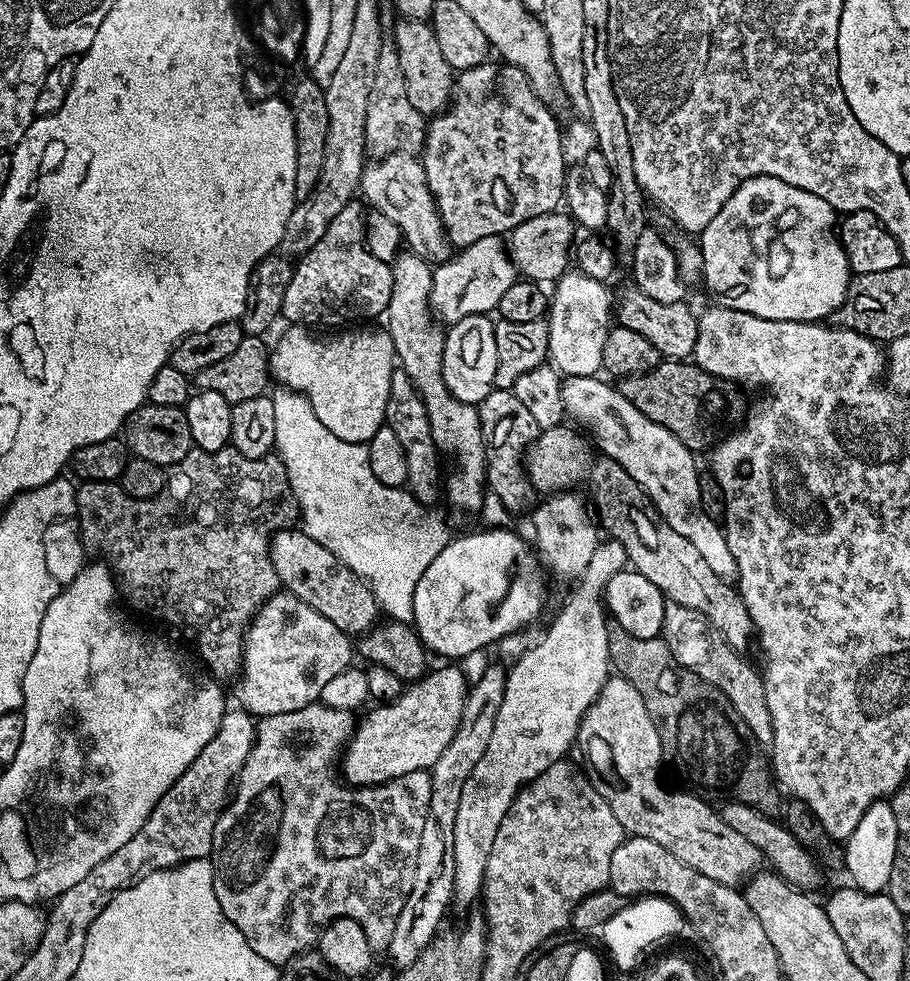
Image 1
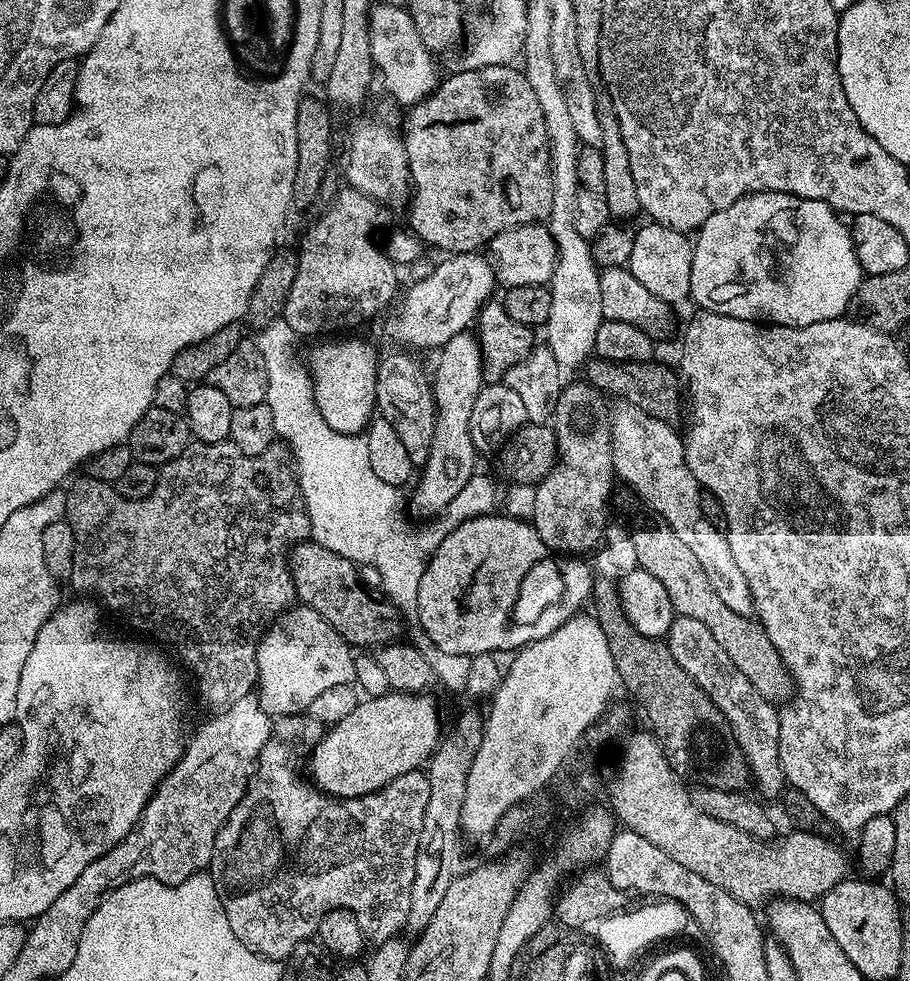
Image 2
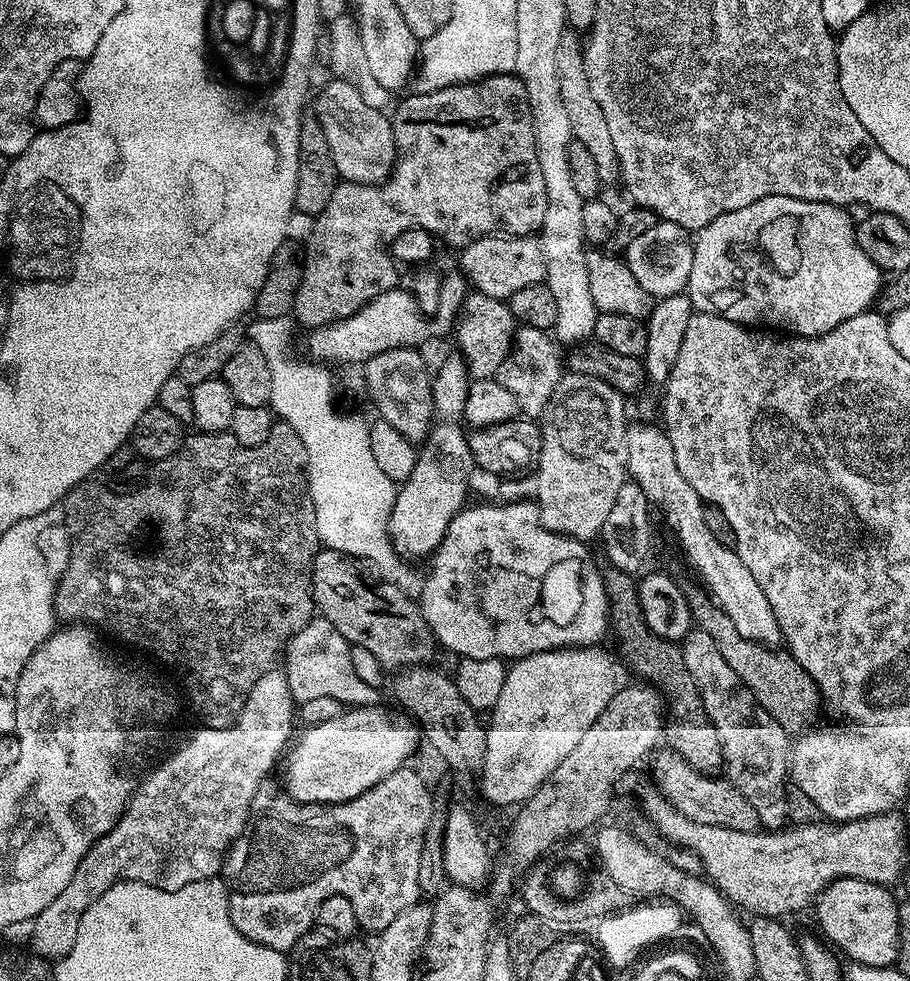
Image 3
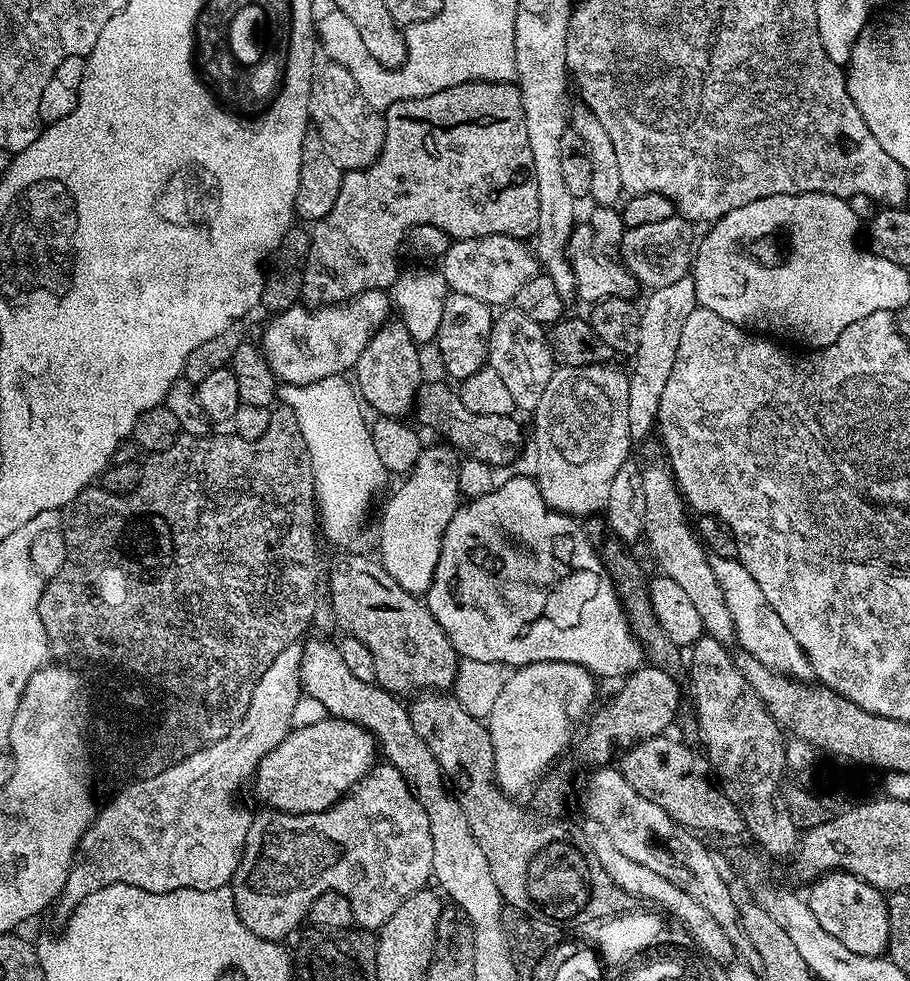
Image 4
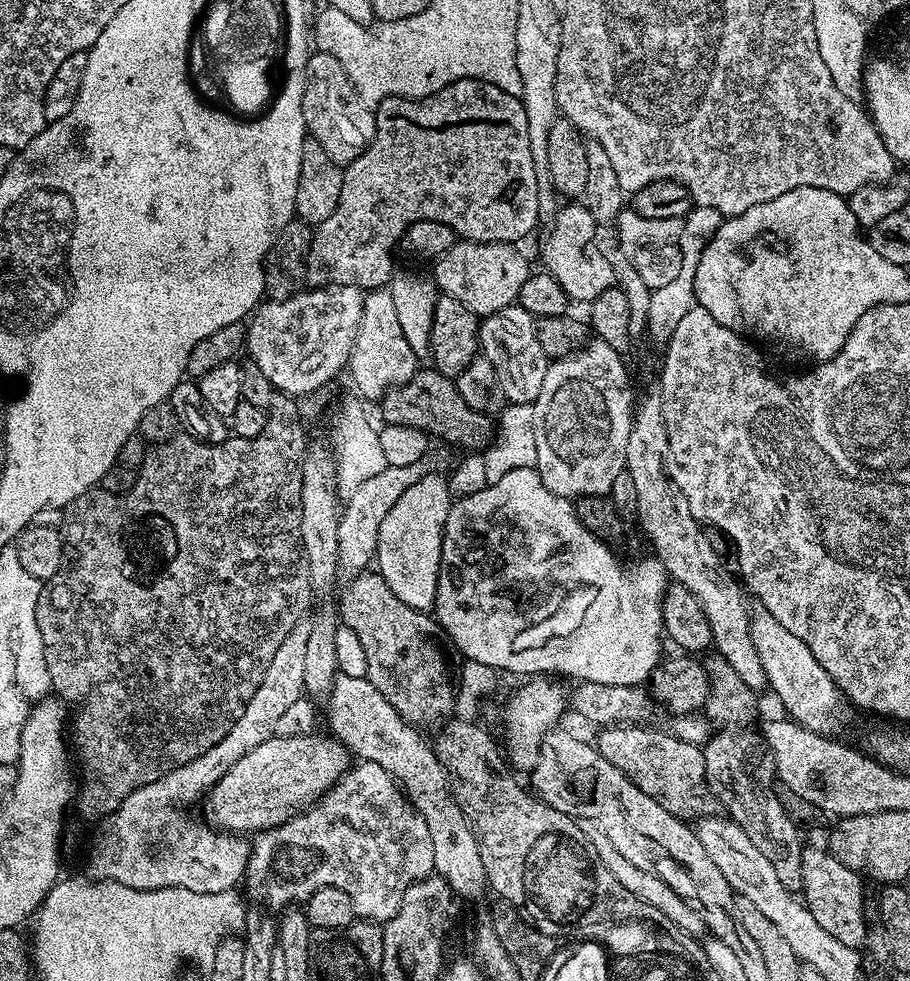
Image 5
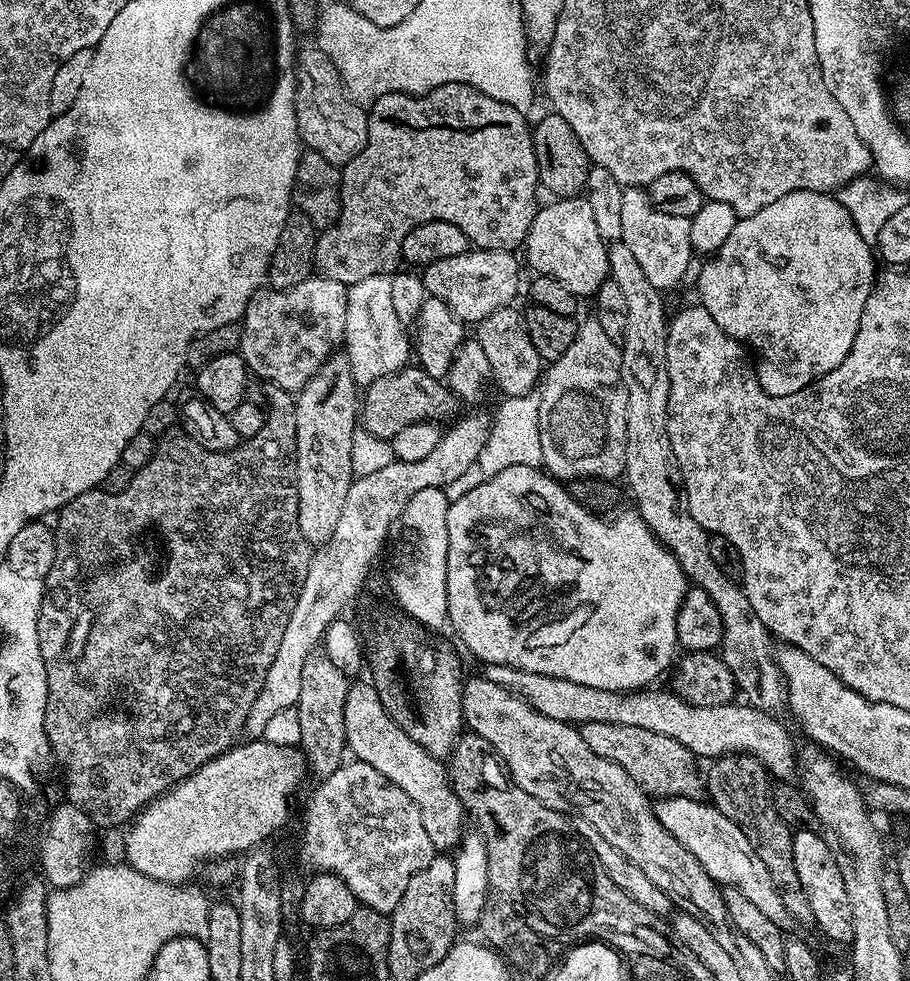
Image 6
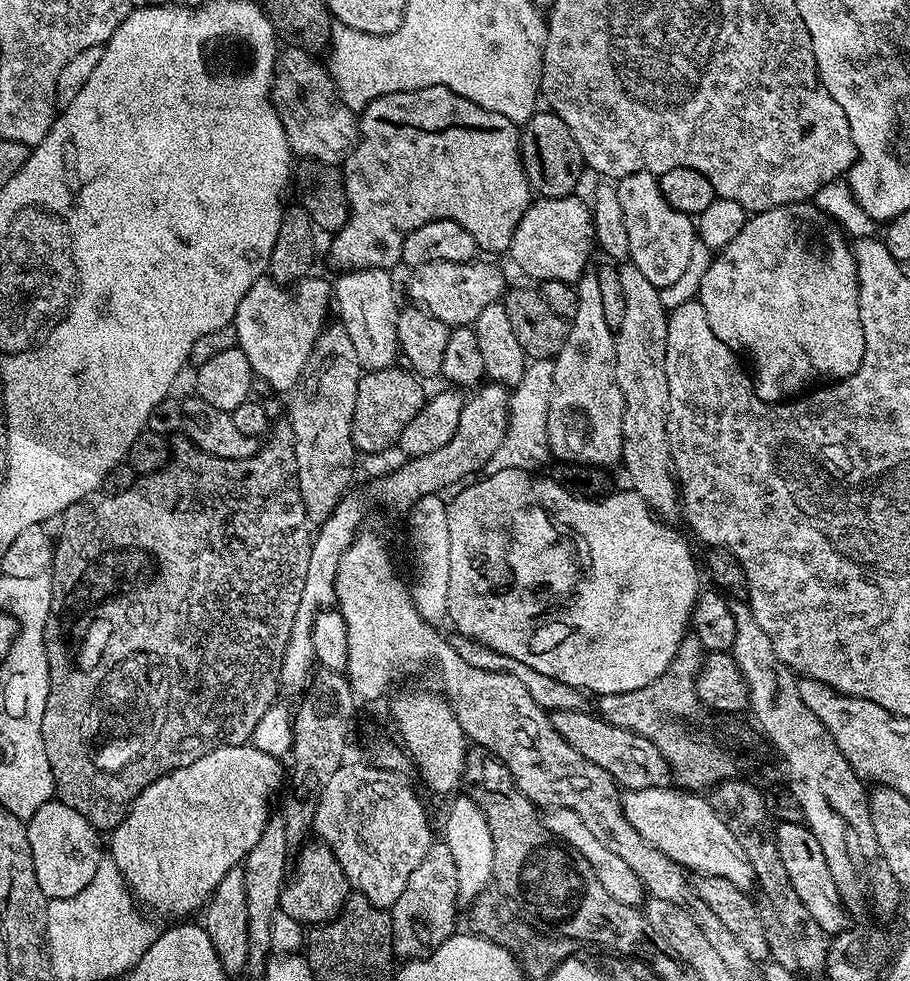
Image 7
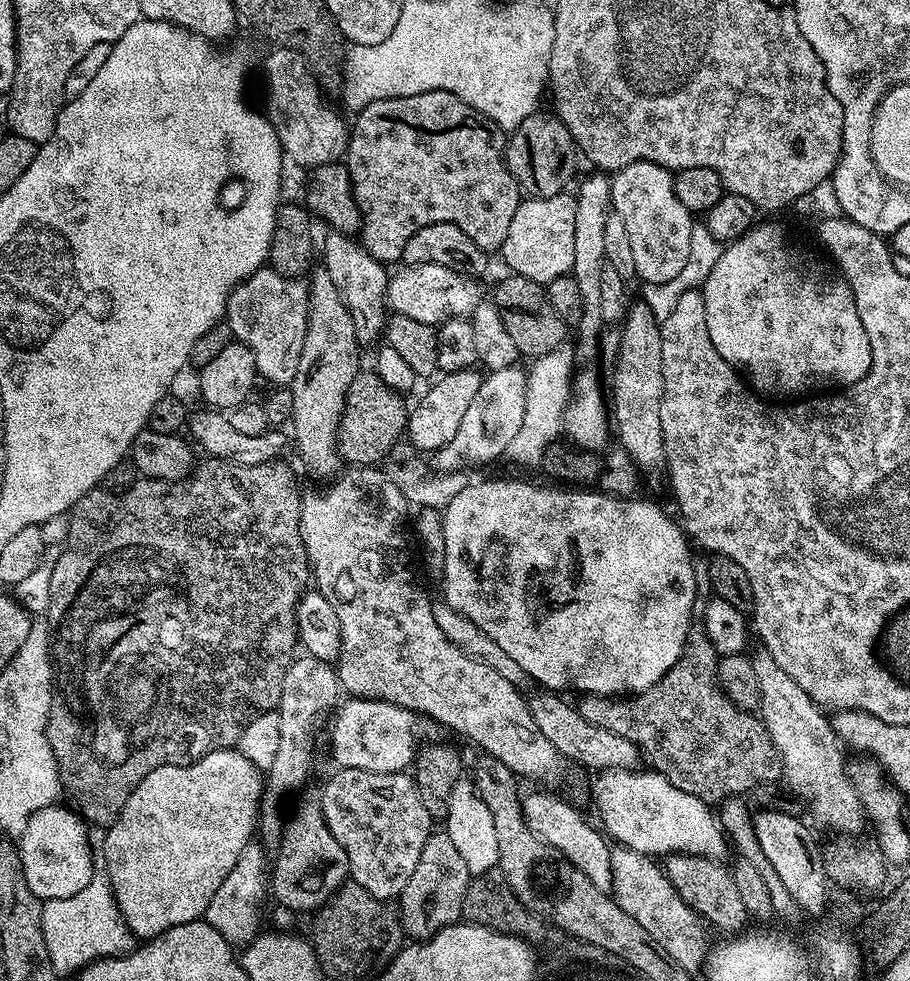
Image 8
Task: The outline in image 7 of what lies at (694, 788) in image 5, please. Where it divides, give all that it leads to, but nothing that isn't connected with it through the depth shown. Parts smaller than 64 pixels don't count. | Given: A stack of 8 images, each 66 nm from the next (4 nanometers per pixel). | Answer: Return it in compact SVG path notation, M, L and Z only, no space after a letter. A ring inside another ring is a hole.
M586 710L556 711L551 713L549 720L560 737L565 738L584 758L606 770L625 791L666 788L673 783L672 769L650 738L612 726L599 715L588 713Z

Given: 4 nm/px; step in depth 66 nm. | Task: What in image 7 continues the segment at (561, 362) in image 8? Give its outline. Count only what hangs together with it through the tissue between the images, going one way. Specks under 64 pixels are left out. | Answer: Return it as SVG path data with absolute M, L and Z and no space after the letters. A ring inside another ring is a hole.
M534 360L524 370L524 376L511 389L508 398L508 429L502 438L502 444L490 458L488 472L502 470L522 470L535 473L550 460L548 450L548 407L552 397L552 360Z

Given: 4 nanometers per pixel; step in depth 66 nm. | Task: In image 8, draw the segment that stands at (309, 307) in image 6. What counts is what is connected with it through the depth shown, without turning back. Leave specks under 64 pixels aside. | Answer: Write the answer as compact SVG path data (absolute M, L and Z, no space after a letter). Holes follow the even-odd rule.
M265 266L259 268L247 280L244 280L228 295L226 323L230 326L233 337L239 343L246 344L254 354L257 373L272 384L288 386L292 383L298 360L302 353L302 344L306 339L308 314L308 287L303 279L283 276Z

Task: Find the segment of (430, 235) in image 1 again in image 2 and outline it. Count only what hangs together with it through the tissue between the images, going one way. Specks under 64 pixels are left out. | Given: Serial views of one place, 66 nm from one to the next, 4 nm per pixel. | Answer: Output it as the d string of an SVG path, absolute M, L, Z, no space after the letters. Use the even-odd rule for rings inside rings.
M376 120L358 121L348 136L348 149L344 152L344 176L348 179L345 180L347 187L366 194L372 200L392 205L398 203L403 196L405 199L410 181L403 139Z

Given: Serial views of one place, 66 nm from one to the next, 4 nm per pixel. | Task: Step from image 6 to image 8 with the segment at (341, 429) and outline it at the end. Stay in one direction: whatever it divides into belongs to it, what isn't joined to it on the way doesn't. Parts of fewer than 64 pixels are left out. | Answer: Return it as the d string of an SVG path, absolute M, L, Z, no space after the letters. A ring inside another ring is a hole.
M323 268L311 273L308 280L308 314L306 339L292 383L289 384L292 408L292 438L305 468L316 478L335 477L342 466L339 452L340 420L345 410L345 394L361 371L362 346L354 330L349 308Z

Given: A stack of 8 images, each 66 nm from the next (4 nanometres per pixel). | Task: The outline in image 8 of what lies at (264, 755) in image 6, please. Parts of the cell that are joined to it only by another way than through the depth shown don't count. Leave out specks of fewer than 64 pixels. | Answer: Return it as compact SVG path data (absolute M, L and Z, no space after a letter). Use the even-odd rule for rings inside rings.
M231 747L206 754L193 764L158 766L158 770L150 770L150 774L134 786L116 821L107 825L104 864L102 860L103 871L112 888L112 899L133 937L147 942L174 926L203 917L206 906L210 906L210 898L214 898L226 874L234 870L238 854L242 854L257 835L264 781L261 769Z

